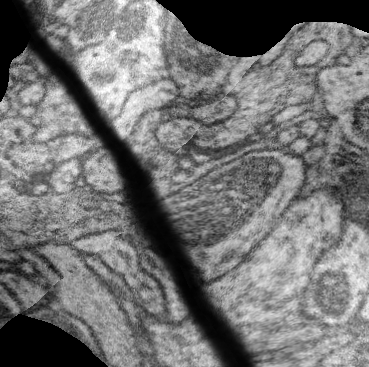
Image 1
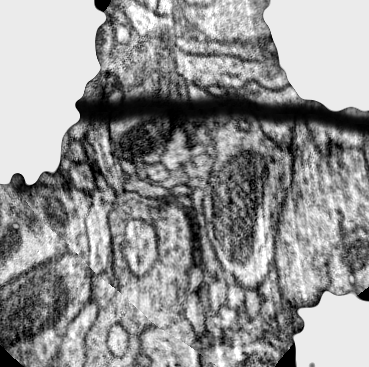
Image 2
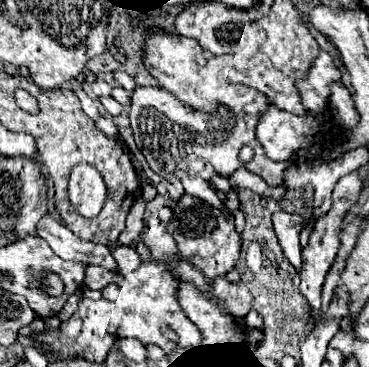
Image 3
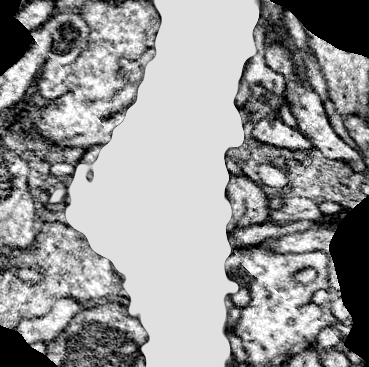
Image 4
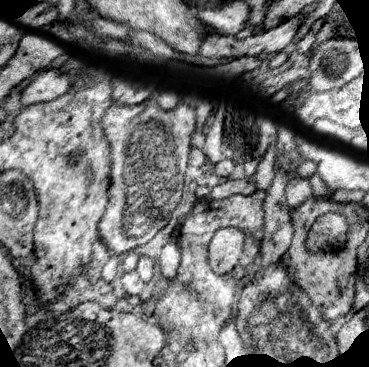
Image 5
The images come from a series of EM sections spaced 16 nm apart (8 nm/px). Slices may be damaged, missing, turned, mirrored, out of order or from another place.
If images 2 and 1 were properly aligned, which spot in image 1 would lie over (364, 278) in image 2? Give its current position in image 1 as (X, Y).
(357, 281)

